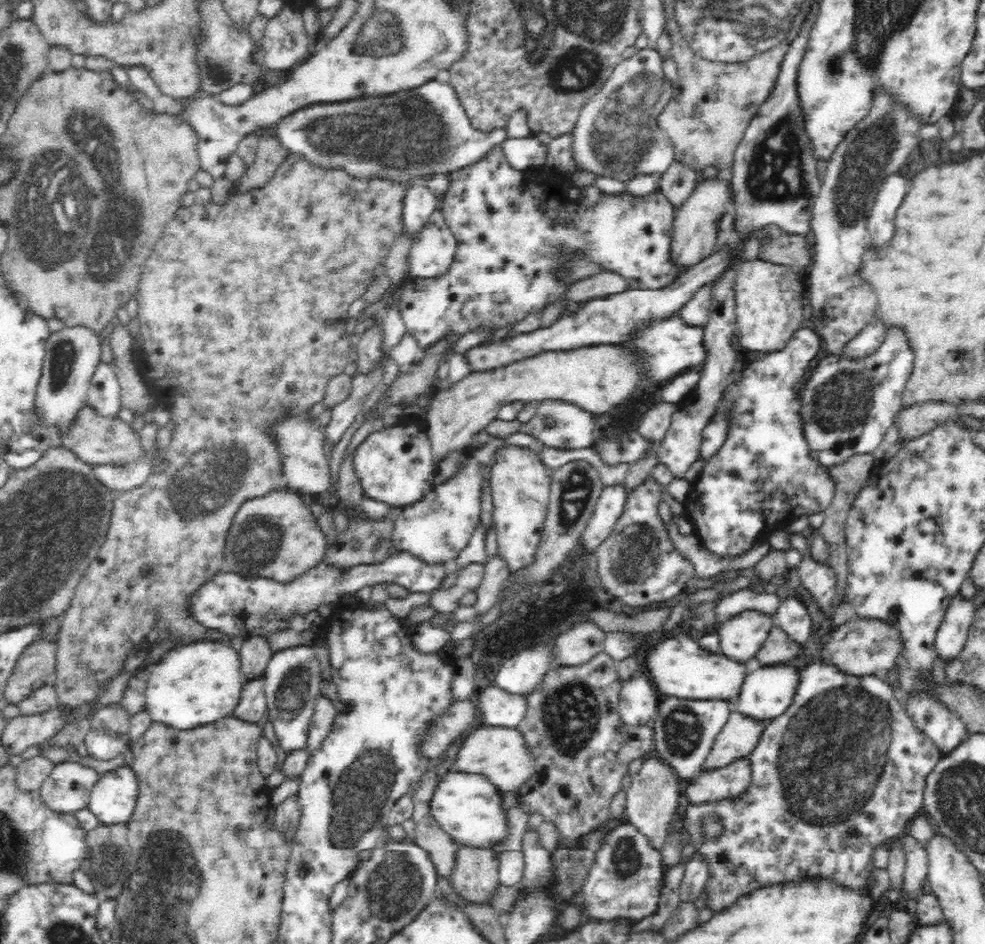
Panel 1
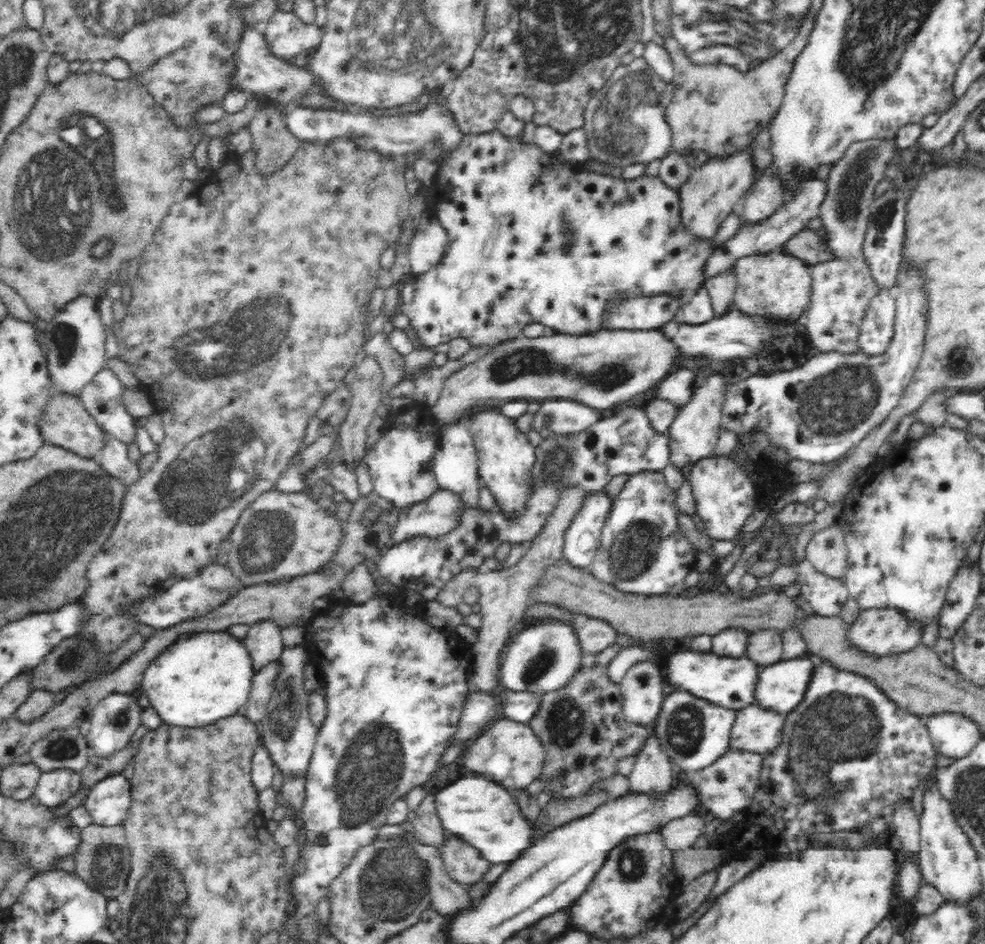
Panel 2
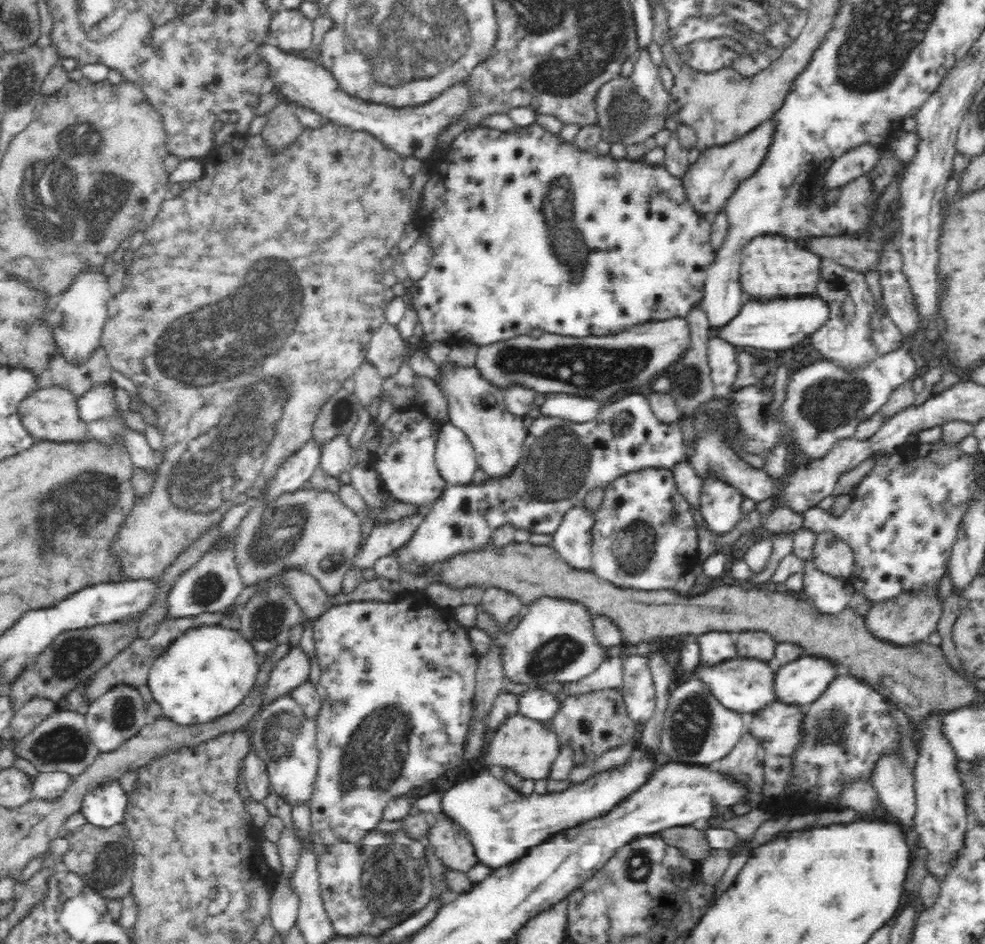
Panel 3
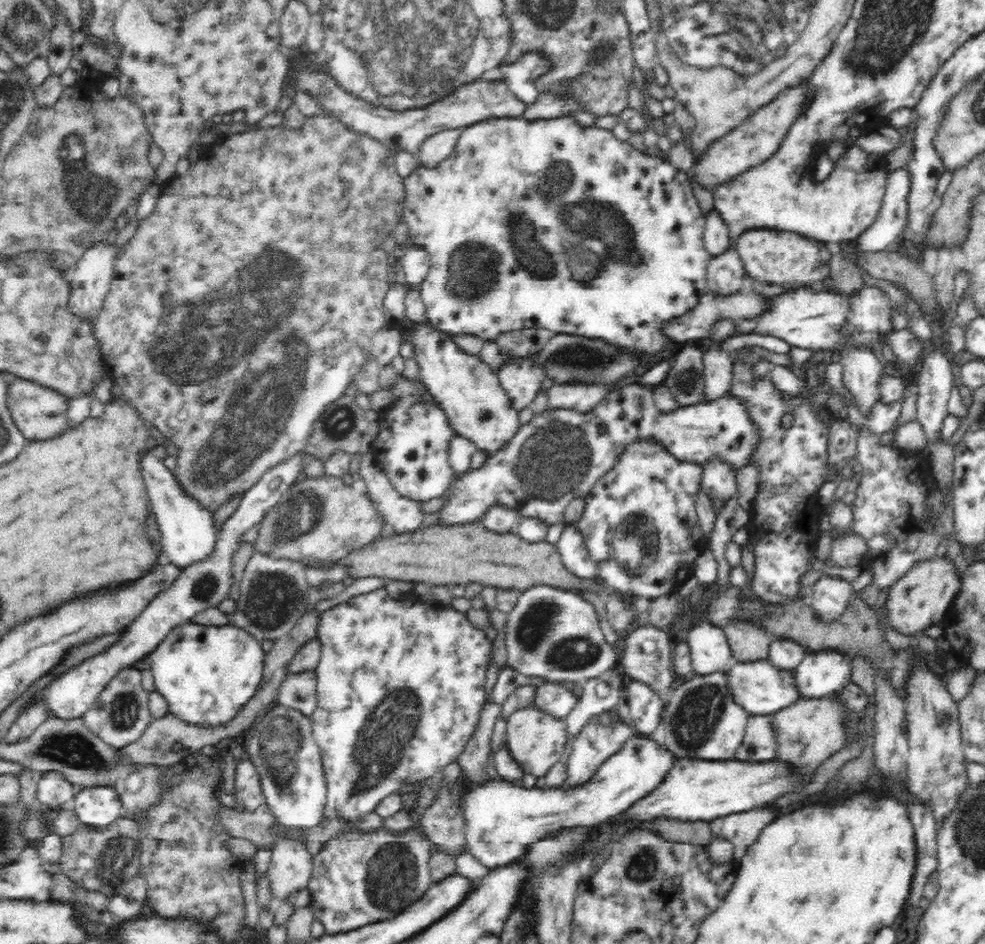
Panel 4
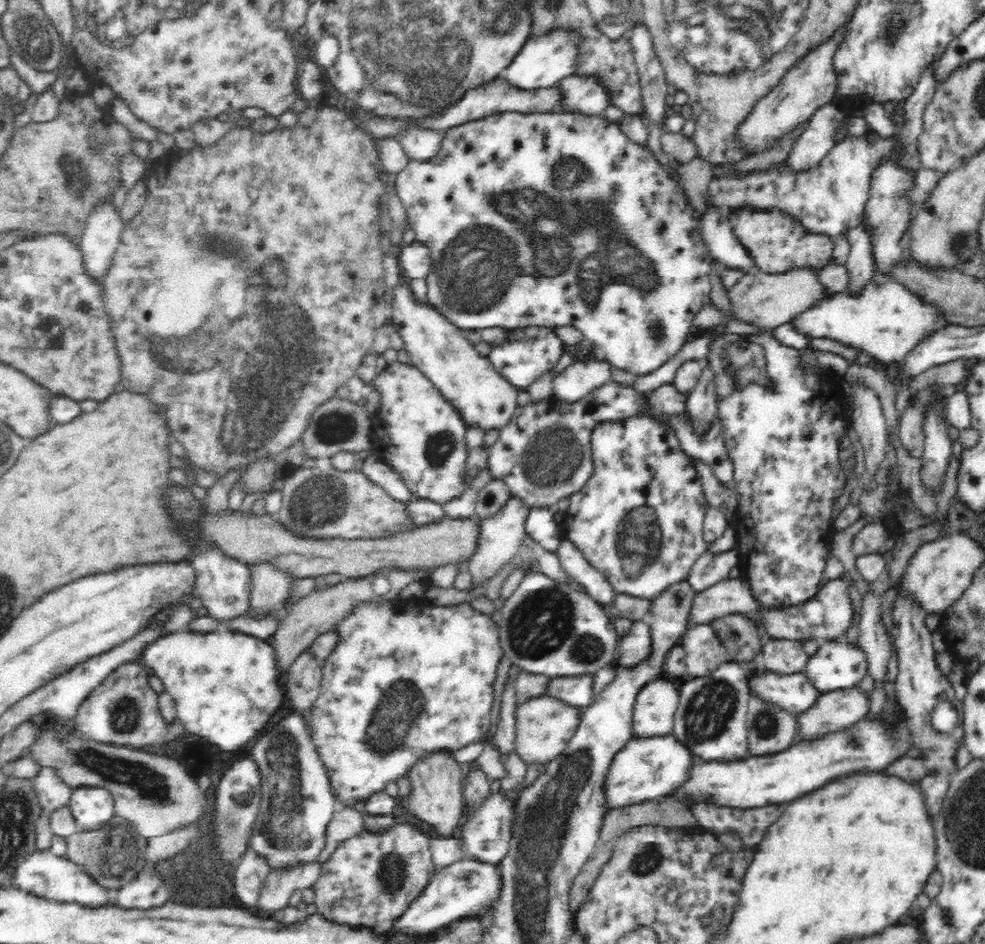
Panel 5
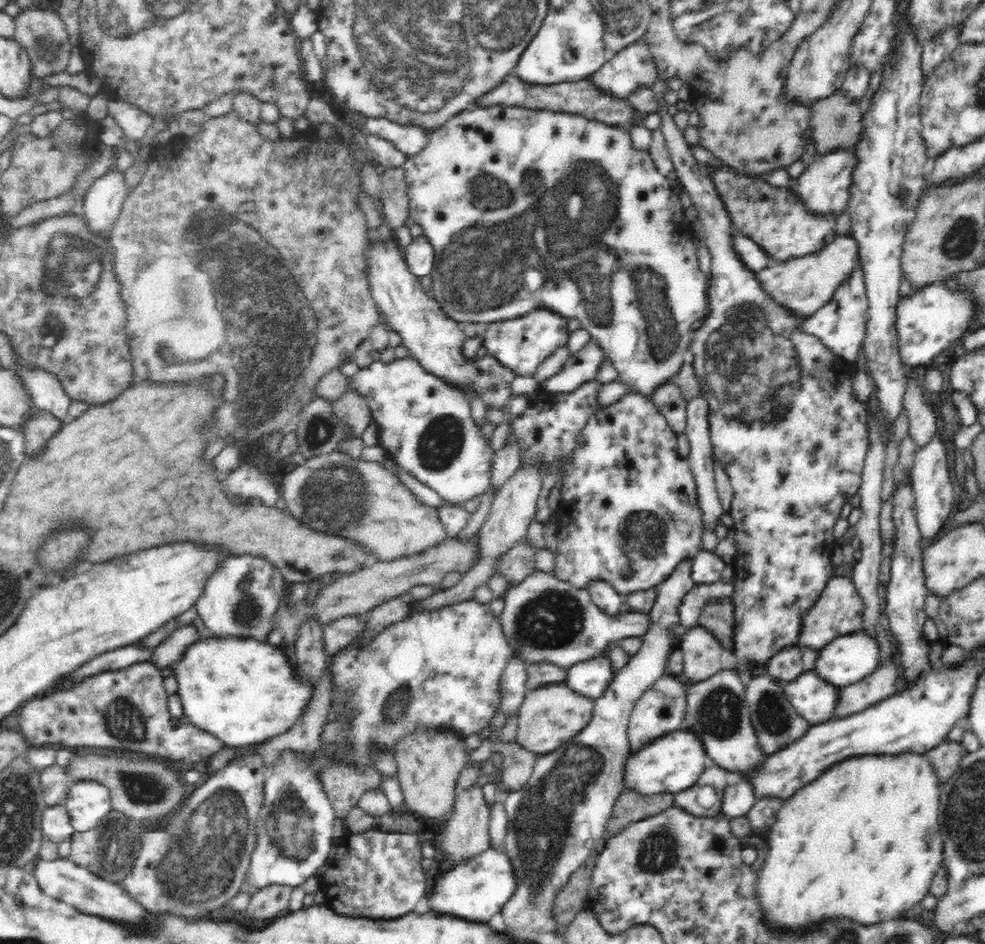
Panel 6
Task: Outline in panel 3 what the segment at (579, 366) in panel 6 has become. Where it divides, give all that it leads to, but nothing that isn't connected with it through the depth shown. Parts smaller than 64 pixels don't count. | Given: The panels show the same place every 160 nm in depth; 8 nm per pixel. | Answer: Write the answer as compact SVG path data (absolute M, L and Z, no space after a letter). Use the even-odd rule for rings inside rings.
M550 394L540 406L540 414L574 424L584 424L584 422L592 422L598 416L601 407L601 404L596 404L591 398Z

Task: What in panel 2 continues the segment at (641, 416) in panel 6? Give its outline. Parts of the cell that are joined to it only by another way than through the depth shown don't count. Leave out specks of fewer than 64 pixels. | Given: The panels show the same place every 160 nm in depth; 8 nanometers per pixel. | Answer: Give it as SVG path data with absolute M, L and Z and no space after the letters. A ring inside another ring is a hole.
M642 471L630 475L612 502L610 517L605 524L599 550L596 550L591 574L599 582L614 587L620 593L642 597L677 596L687 589L686 578L695 569L696 552L681 533L676 497L676 491L667 485L661 471Z

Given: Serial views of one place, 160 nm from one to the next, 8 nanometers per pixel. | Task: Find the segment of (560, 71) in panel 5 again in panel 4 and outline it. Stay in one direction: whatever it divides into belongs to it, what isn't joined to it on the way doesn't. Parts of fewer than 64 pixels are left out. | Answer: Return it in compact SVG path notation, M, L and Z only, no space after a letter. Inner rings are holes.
M528 53L517 62L501 65L502 79L507 82L507 87L514 93L522 105L532 105L539 97L536 87L532 86L532 80L540 76L542 72L550 70L550 63L544 61L544 57L536 53Z

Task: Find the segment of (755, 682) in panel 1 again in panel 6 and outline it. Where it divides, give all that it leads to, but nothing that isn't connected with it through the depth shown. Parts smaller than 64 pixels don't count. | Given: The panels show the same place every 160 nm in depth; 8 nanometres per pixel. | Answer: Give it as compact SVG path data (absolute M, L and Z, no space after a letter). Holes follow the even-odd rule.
M861 631L852 635L841 636L819 650L813 672L828 685L838 688L848 686L863 680L878 669L880 666L879 651L876 640L869 638Z

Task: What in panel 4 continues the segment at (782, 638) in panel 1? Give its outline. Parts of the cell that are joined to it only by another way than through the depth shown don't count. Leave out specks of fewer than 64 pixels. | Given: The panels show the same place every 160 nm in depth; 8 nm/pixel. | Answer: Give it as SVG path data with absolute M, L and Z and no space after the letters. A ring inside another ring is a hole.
M740 620L728 622L722 629L728 637L736 663L768 659L774 638L765 630Z

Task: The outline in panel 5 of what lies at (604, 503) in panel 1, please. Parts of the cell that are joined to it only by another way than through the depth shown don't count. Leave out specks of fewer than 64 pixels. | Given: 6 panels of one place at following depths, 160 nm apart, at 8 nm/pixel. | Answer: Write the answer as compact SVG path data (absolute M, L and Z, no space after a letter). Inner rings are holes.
M563 537L555 555L560 560L561 569L582 585L594 601L601 606L612 606L616 592L604 574L584 557L572 540Z

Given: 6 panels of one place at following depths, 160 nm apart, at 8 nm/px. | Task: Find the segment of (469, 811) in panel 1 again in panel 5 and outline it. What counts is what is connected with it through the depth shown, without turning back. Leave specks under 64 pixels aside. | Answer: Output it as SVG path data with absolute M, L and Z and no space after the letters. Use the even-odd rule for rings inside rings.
M671 734L652 738L633 736L612 757L601 784L601 806L608 812L668 796L684 782L695 759ZM502 790L490 793L472 812L466 813L466 818L459 829L459 837L463 839L470 858L483 864L499 865L510 850L512 832L518 819L519 807L516 799L510 798Z

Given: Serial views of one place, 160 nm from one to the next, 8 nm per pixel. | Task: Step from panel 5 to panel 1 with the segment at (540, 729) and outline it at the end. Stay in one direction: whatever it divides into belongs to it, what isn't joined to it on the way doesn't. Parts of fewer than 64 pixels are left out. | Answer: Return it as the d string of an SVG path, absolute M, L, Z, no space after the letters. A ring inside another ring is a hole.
M479 726L472 730L462 742L454 761L456 771L480 774L488 779L500 792L515 791L533 774L535 761L526 748L524 739L517 728Z

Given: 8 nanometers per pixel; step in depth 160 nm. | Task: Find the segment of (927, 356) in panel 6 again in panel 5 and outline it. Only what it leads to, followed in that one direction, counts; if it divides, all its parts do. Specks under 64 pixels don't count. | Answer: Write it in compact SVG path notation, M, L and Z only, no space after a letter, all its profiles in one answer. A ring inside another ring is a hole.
M878 272L872 275L858 292L825 295L812 306L794 315L788 323L793 326L795 332L801 336L806 336L808 341L812 341L814 338L835 340L844 346L850 346L850 348L866 350L875 358L877 365L883 365L892 361L901 363L905 354L920 342L920 338L924 338L926 333L936 331L938 320L942 318L937 312L938 310L929 304L918 300L905 286L898 284L887 274Z

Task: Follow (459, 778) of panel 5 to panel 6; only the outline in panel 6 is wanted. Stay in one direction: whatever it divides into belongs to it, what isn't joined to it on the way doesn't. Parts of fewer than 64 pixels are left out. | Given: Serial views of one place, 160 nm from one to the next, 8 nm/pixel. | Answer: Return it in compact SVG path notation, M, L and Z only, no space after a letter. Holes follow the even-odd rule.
M424 730L404 736L394 758L398 763L397 778L401 784L405 810L427 818L447 820L454 809L458 789L456 782L460 772L470 763L469 755L465 753L464 738L452 732L439 730Z

